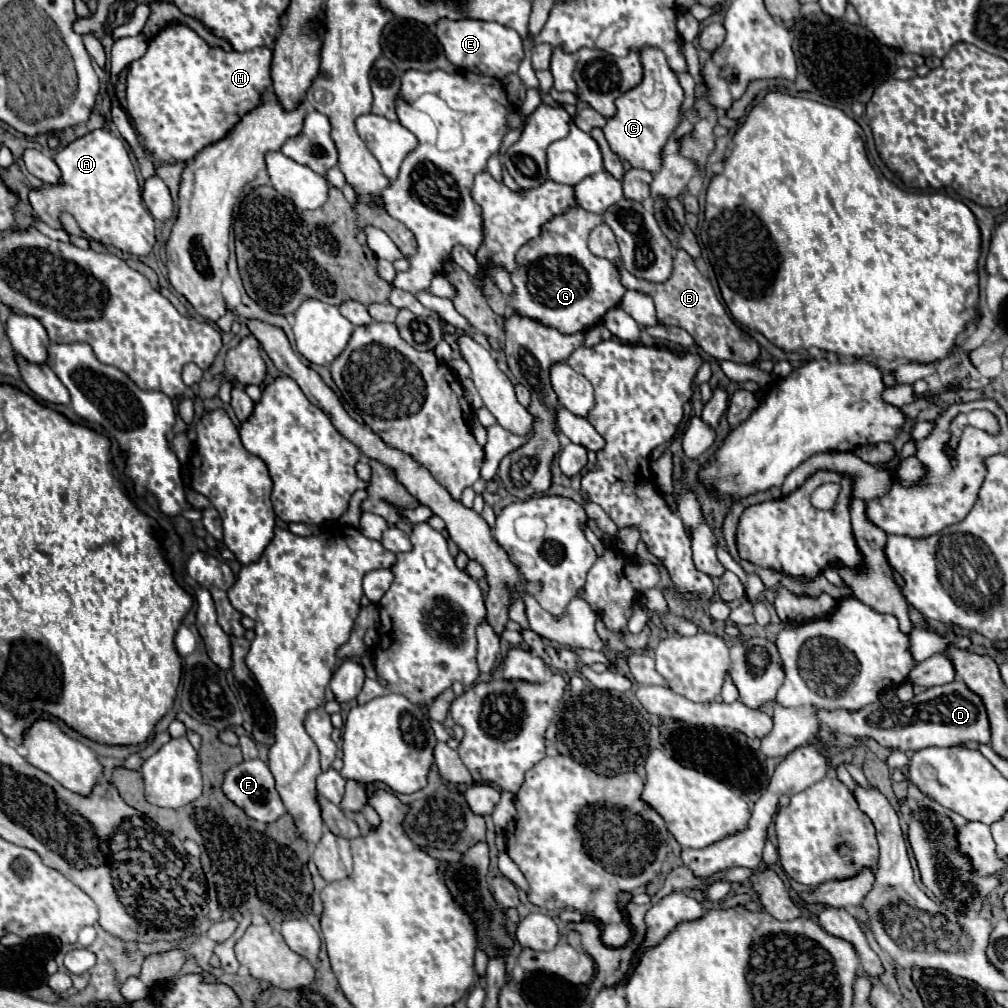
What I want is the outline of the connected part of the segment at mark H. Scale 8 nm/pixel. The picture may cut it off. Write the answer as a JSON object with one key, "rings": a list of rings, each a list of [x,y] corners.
{"rings":[[[176,23],[164,27],[148,43],[148,51],[128,65],[128,111],[140,125],[138,135],[148,149],[156,165],[174,165],[192,161],[204,147],[222,141],[244,115],[262,105],[262,95],[270,91],[270,63],[272,51],[268,47],[256,47],[252,51],[224,51],[222,47],[210,47],[194,29]]]}

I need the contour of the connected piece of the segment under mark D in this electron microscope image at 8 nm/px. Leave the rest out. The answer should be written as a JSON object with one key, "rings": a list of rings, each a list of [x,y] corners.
{"rings":[[[952,681],[952,683],[940,685],[940,687],[928,687],[922,693],[914,695],[914,699],[908,701],[908,703],[902,703],[902,701],[894,699],[890,703],[872,703],[872,705],[856,711],[856,713],[820,711],[818,717],[822,719],[822,723],[830,731],[840,731],[840,733],[846,733],[846,735],[852,735],[852,737],[858,737],[858,739],[872,737],[880,745],[890,747],[890,749],[900,749],[900,751],[908,751],[908,749],[910,751],[920,751],[920,749],[926,749],[926,747],[954,747],[954,745],[962,745],[962,743],[990,745],[990,723],[988,723],[984,703],[962,681]]]}

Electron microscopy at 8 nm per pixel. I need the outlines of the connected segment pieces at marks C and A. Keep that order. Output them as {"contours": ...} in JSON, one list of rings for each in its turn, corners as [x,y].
{"contours":[[[[646,47],[640,51],[640,59],[644,65],[642,83],[616,99],[618,113],[612,119],[608,119],[602,131],[610,143],[610,149],[620,159],[626,159],[632,167],[658,173],[662,163],[660,151],[664,147],[664,141],[680,123],[680,107],[684,101],[684,91],[678,85],[678,77],[668,67],[666,57],[664,53],[660,53],[660,49]]],[[[96,129],[60,149],[54,163],[62,173],[60,183],[42,183],[42,187],[28,193],[32,209],[46,225],[62,229],[60,215],[70,213],[92,239],[106,247],[116,247],[138,257],[146,257],[152,251],[156,243],[154,219],[142,201],[134,165],[120,137],[106,129]]]]}

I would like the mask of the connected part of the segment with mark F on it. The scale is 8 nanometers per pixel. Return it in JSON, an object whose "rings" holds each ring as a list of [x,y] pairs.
{"rings":[[[250,759],[250,761],[244,761],[236,767],[232,767],[228,773],[226,773],[226,779],[224,779],[224,795],[234,801],[238,807],[242,807],[246,811],[246,815],[250,815],[252,819],[256,821],[262,821],[262,823],[274,823],[276,819],[280,819],[284,813],[286,813],[286,807],[274,787],[274,777],[272,777],[272,771],[268,769],[268,765],[260,759]]]}

